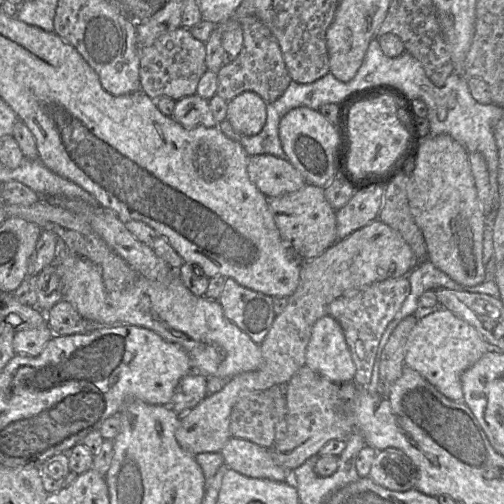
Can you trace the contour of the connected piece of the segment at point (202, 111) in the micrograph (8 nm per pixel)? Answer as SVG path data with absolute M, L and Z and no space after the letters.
M197 94L176 101L171 117L186 129L217 126L208 101Z

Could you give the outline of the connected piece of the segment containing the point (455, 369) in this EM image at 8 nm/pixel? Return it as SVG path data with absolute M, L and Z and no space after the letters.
M436 308L429 314L421 315L410 331L406 342L404 368L417 371L448 399L464 402L462 374L492 349L473 326L446 308Z

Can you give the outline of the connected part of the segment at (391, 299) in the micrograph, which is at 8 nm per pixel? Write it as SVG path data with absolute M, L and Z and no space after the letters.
M407 276L389 278L344 293L334 299L328 306L328 314L341 326L356 367L354 382L359 387L367 387L372 372L381 337L402 307L410 293L410 282Z

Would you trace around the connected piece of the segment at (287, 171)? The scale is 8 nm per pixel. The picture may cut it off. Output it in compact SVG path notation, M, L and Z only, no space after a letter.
M271 154L251 156L247 171L251 182L268 198L298 191L307 184L288 159Z

